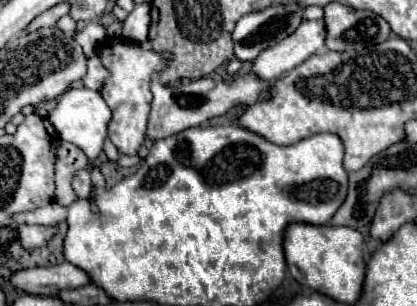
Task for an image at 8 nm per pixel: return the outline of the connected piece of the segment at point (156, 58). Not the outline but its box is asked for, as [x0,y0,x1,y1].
[98,39,170,155]

